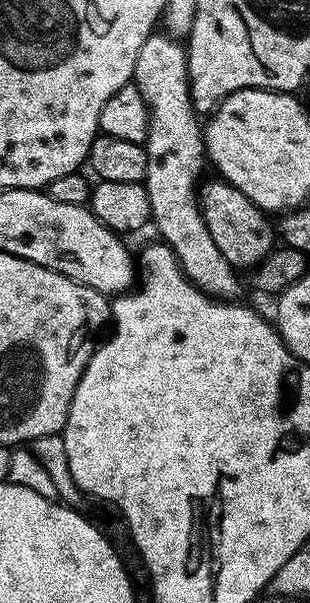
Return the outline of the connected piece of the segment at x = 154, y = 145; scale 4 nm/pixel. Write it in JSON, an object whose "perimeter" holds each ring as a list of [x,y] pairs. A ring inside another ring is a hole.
{"perimeter":[[[153,32],[137,52],[134,89],[147,106],[147,177],[145,185],[153,226],[159,229],[158,237],[170,246],[188,280],[204,294],[216,300],[238,299],[239,282],[235,279],[236,267],[225,260],[223,250],[213,244],[209,230],[205,228],[203,214],[199,211],[197,187],[199,173],[205,166],[205,134],[195,120],[196,111],[191,104],[191,90],[187,77],[186,57],[147,58],[153,48],[159,54],[167,54],[175,42],[160,32]]]}

